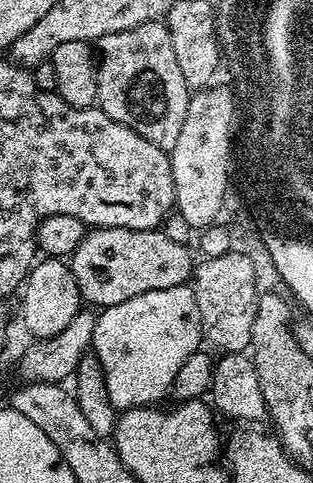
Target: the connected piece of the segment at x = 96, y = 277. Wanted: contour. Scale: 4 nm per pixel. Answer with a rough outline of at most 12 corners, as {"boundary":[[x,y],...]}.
{"boundary":[[163,229],[89,230],[70,256],[96,309],[193,278]]}

